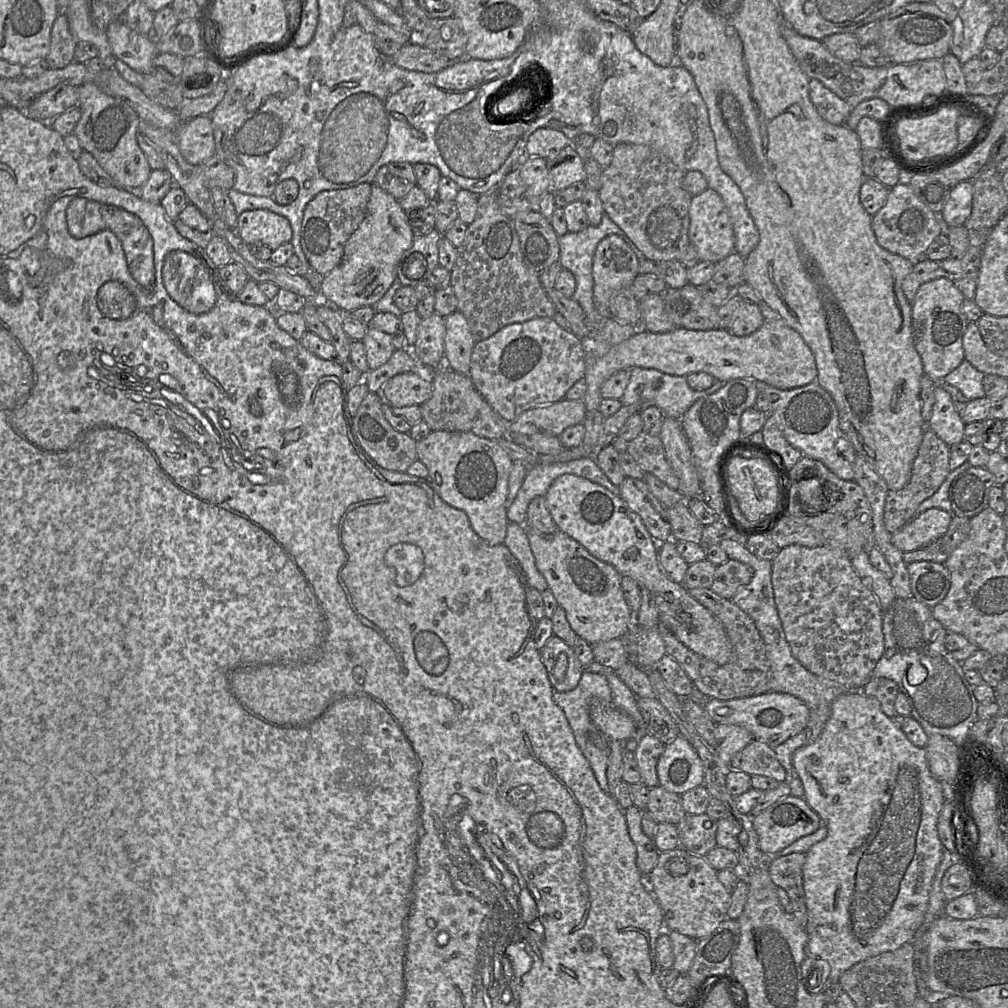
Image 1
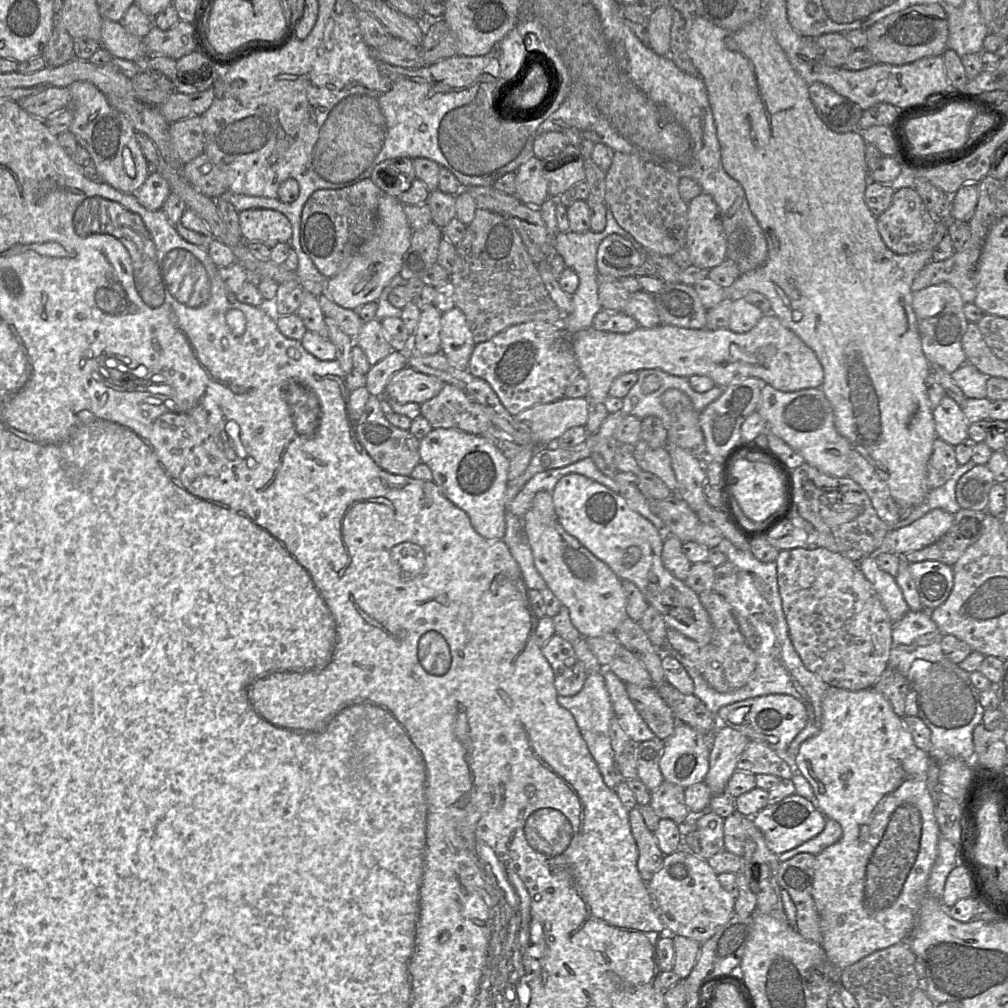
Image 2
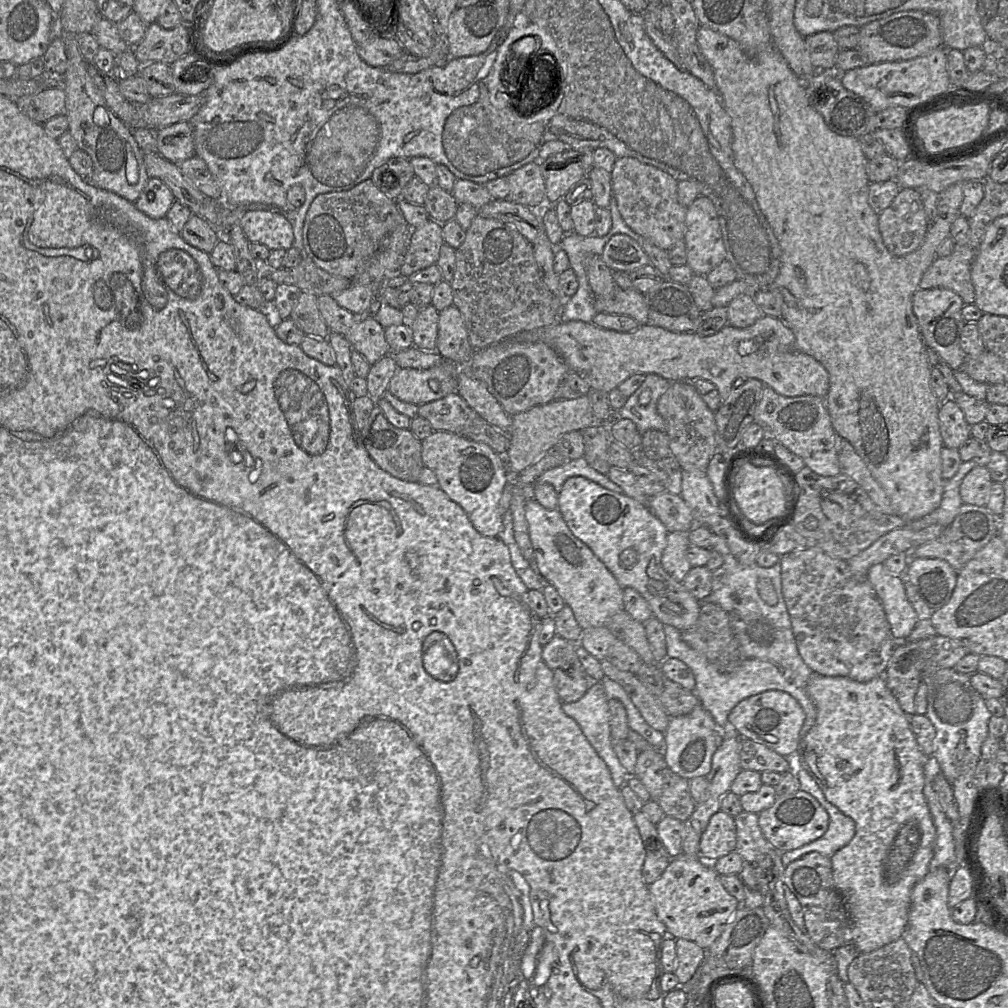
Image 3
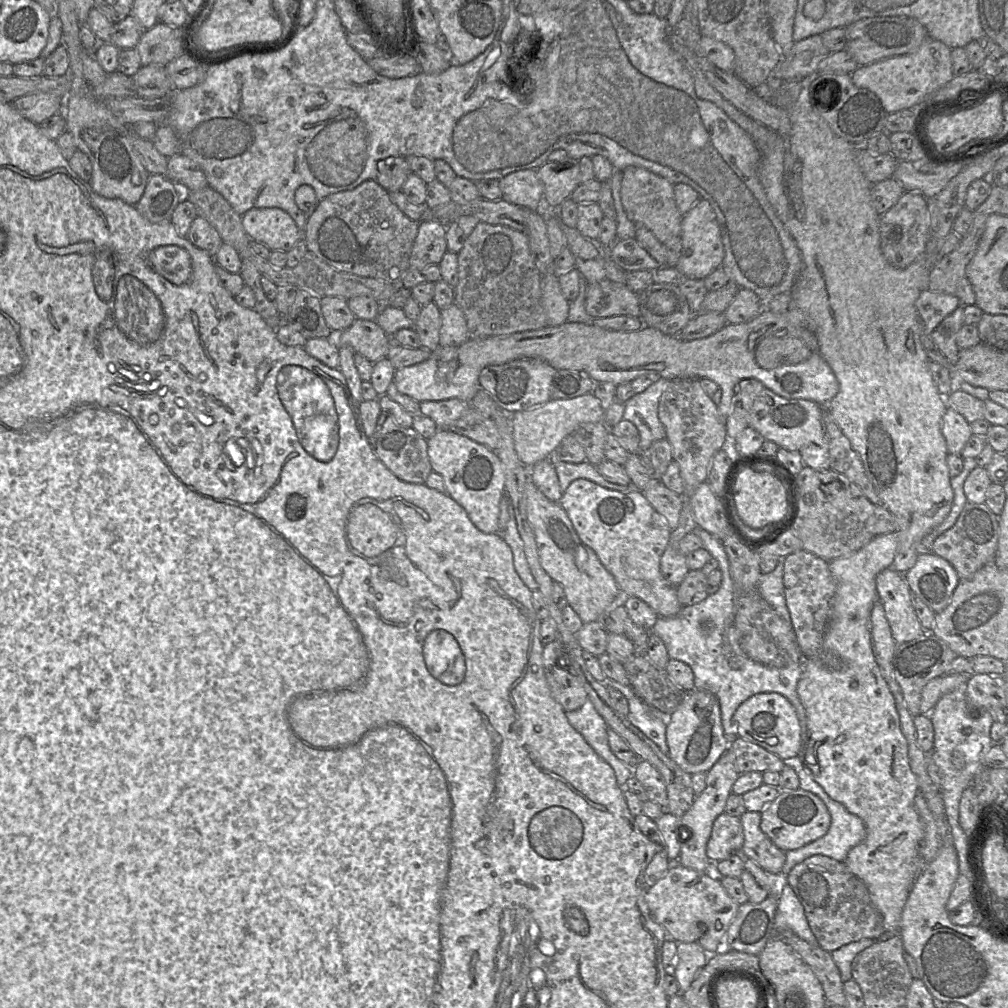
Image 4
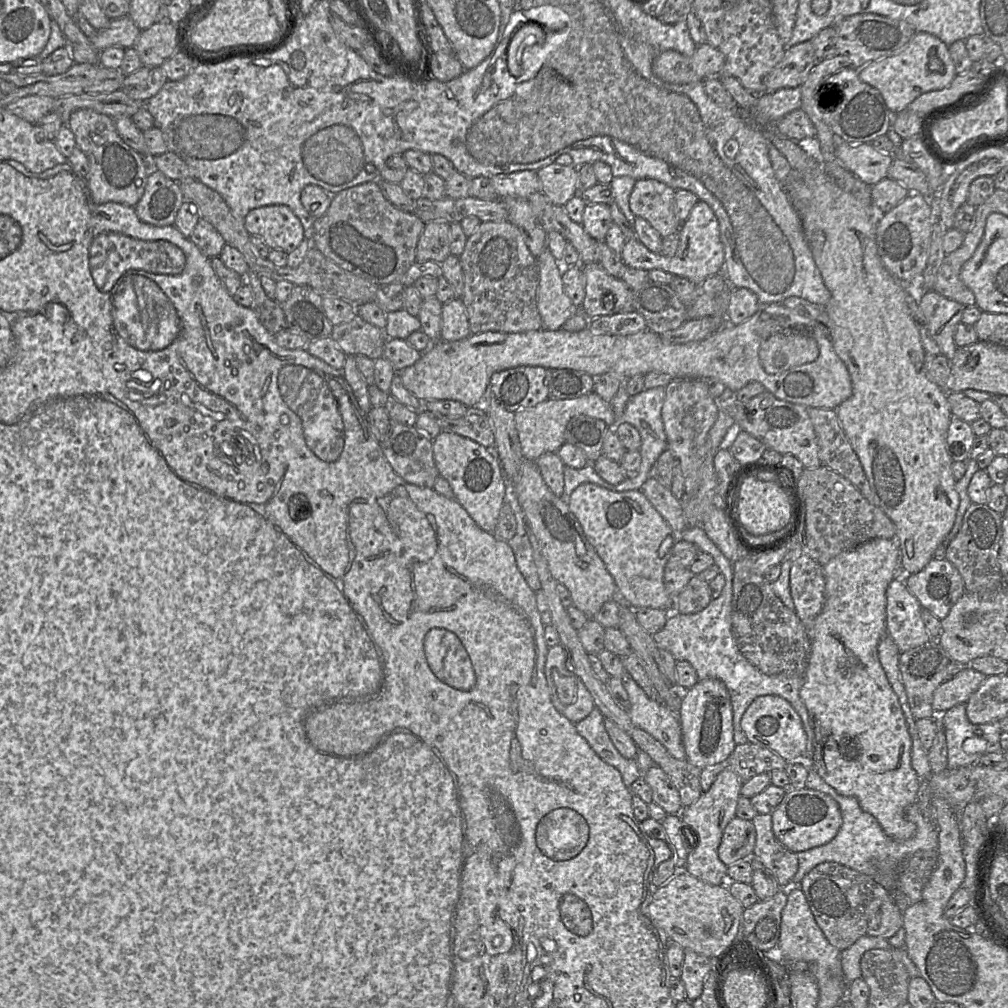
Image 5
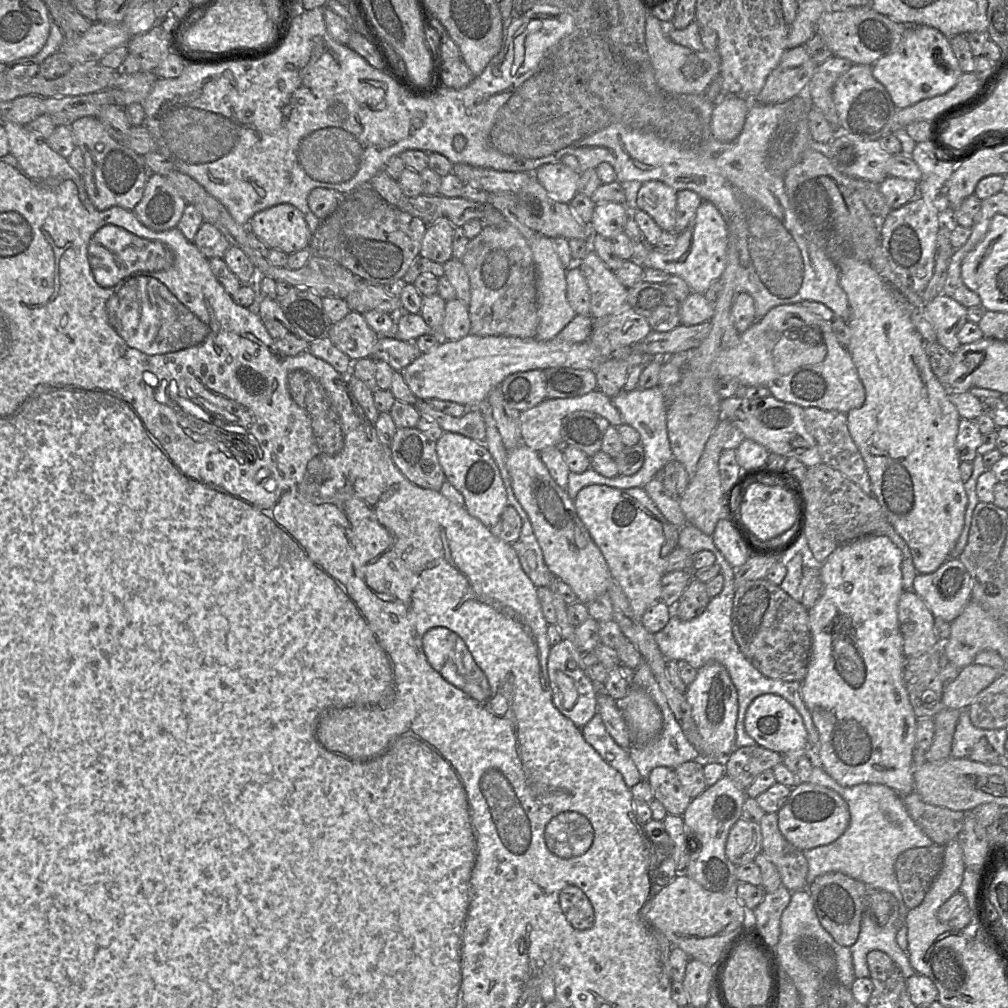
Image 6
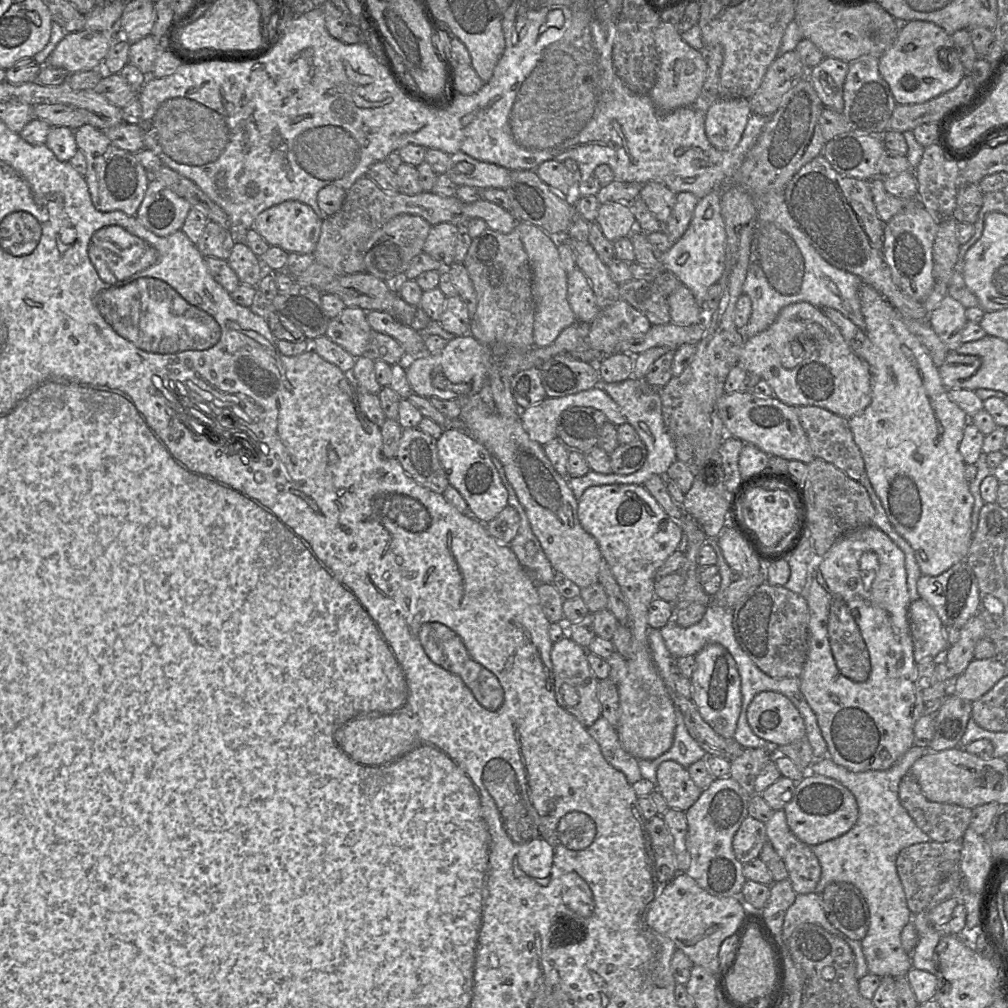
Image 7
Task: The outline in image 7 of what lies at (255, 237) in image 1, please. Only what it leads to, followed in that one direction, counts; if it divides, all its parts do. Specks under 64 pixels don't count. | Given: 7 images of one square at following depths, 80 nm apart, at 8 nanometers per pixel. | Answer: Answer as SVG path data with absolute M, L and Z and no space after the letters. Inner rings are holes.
M288 200L262 211L254 220L254 229L270 246L277 246L288 253L313 254L321 233L323 220L302 202Z

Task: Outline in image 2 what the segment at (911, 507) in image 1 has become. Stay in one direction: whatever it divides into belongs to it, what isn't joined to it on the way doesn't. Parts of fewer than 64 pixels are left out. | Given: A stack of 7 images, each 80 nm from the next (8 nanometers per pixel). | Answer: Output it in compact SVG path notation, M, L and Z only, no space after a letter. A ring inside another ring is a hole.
M937 437L927 465L926 479L929 489L933 490L945 484L958 466L954 447Z

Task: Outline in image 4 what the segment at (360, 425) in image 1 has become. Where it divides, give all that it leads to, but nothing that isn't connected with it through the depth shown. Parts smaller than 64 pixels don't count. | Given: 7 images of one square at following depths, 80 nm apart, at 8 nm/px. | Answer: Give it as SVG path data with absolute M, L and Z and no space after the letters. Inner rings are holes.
M381 411L378 417L376 430L372 437L372 447L380 461L402 481L425 484L432 472L427 453L427 439L412 427L405 428L398 425L387 412Z

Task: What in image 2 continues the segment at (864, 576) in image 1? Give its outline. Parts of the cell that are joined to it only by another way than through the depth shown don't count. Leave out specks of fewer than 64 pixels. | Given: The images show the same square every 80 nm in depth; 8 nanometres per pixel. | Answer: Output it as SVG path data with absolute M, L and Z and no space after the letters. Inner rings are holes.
M867 556L858 564L863 575L880 597L891 621L893 623L900 621L910 611L910 608L896 578L879 568L875 556Z

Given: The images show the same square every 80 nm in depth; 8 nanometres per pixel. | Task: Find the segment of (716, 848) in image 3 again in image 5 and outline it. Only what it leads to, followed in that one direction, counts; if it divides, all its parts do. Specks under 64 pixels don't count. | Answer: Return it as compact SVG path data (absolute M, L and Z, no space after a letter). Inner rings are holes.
M735 816L723 831L718 857L726 866L751 858L755 840L756 832L752 821Z

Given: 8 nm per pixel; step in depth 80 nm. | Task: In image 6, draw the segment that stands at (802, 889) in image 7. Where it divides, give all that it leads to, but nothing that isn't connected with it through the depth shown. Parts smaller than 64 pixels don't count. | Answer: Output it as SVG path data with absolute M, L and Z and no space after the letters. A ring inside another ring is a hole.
M765 813L759 822L763 853L777 868L782 886L789 891L805 889L808 885L808 863L802 852L782 835L777 813Z

